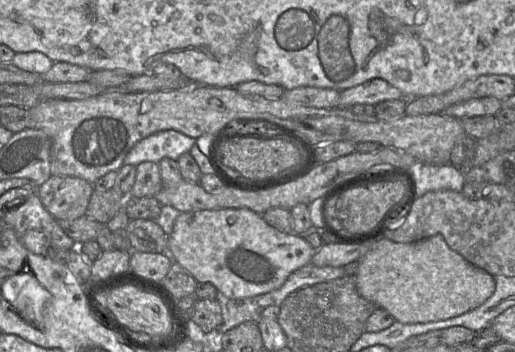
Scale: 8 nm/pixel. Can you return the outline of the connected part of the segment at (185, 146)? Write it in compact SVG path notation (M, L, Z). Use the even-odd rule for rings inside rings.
M175 130L153 133L137 142L128 152L124 164L137 166L144 161L158 163L168 157L176 160L190 151L196 139Z

